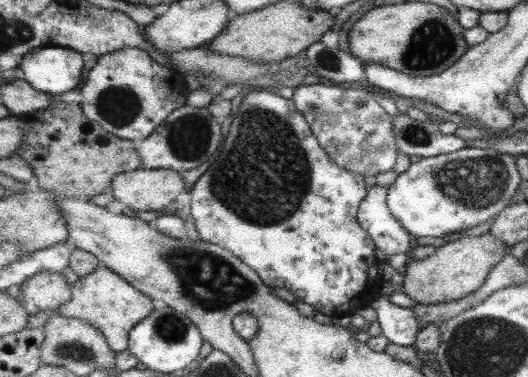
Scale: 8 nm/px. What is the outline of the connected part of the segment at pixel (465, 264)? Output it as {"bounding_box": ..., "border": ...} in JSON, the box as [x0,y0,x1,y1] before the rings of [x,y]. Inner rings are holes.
{"bounding_box":[400,233,509,304],"border":[[[490,233],[460,237],[444,243],[433,254],[423,259],[409,260],[403,269],[400,291],[418,304],[438,304],[458,300],[477,290],[485,281],[490,269],[497,265],[509,246]]]}

